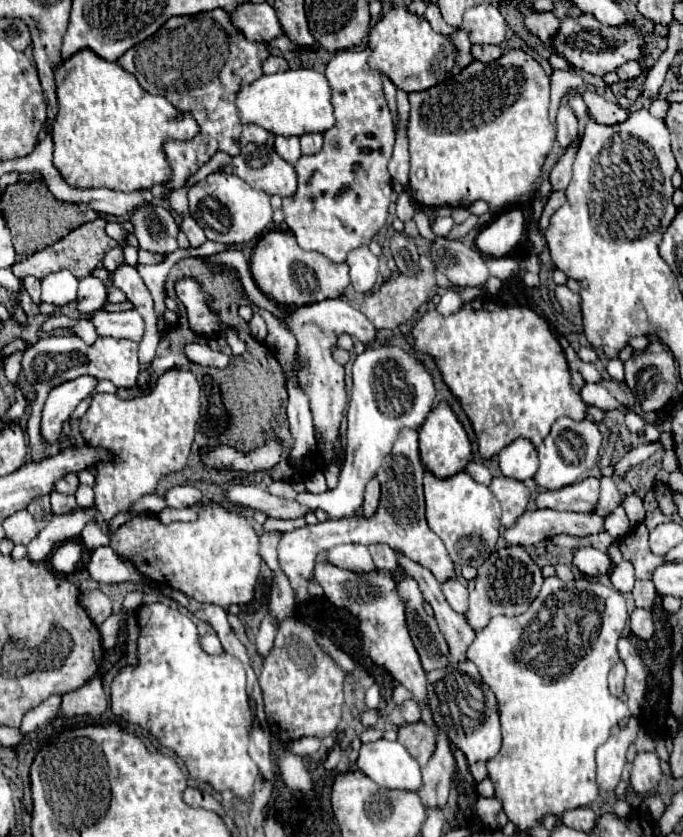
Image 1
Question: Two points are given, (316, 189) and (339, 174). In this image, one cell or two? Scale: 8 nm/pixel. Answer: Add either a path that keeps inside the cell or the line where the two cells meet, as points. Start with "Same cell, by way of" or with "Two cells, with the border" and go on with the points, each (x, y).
Same cell, by way of (315, 188)

